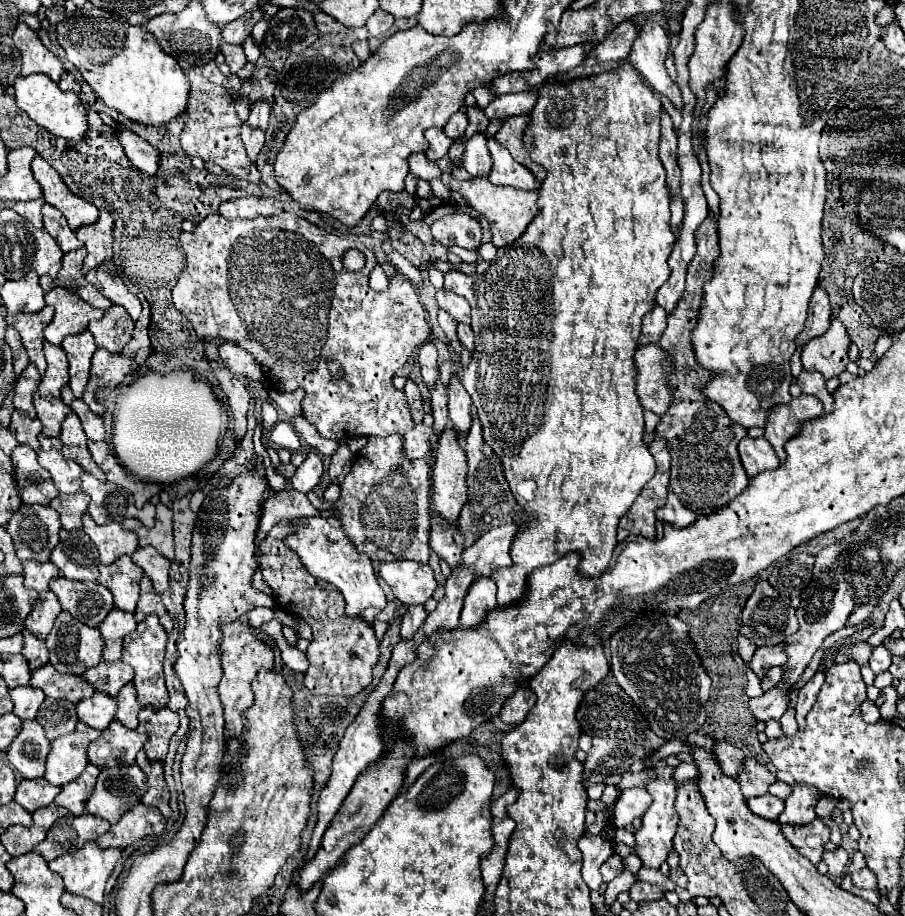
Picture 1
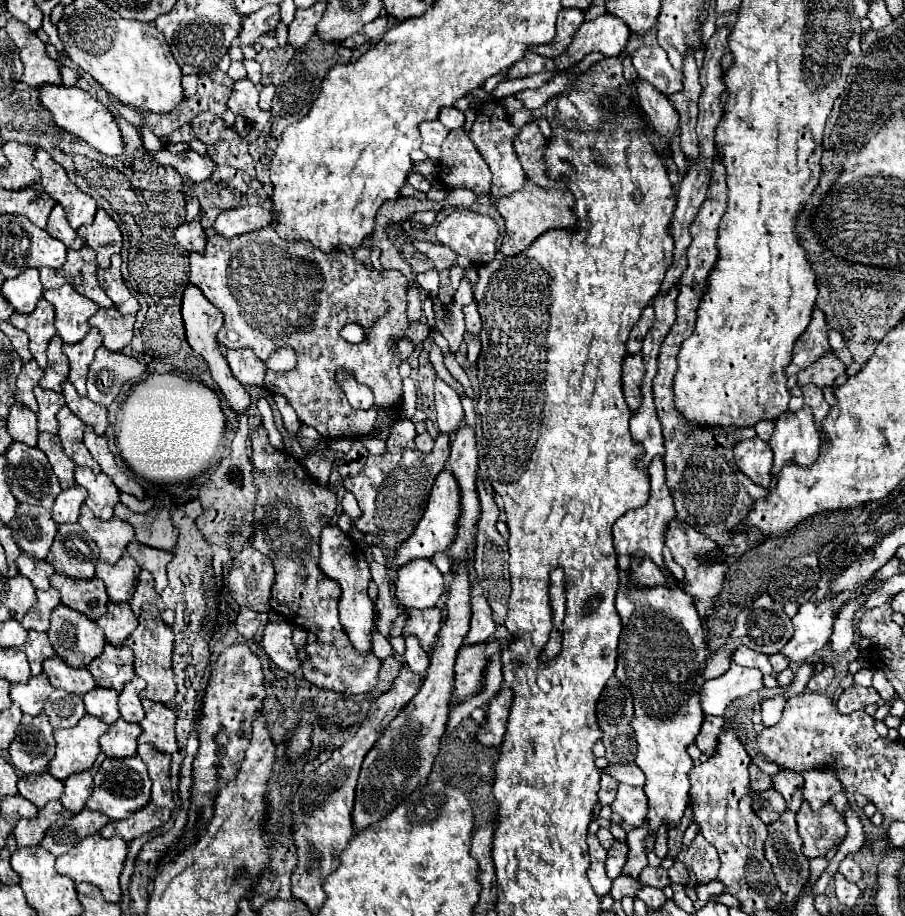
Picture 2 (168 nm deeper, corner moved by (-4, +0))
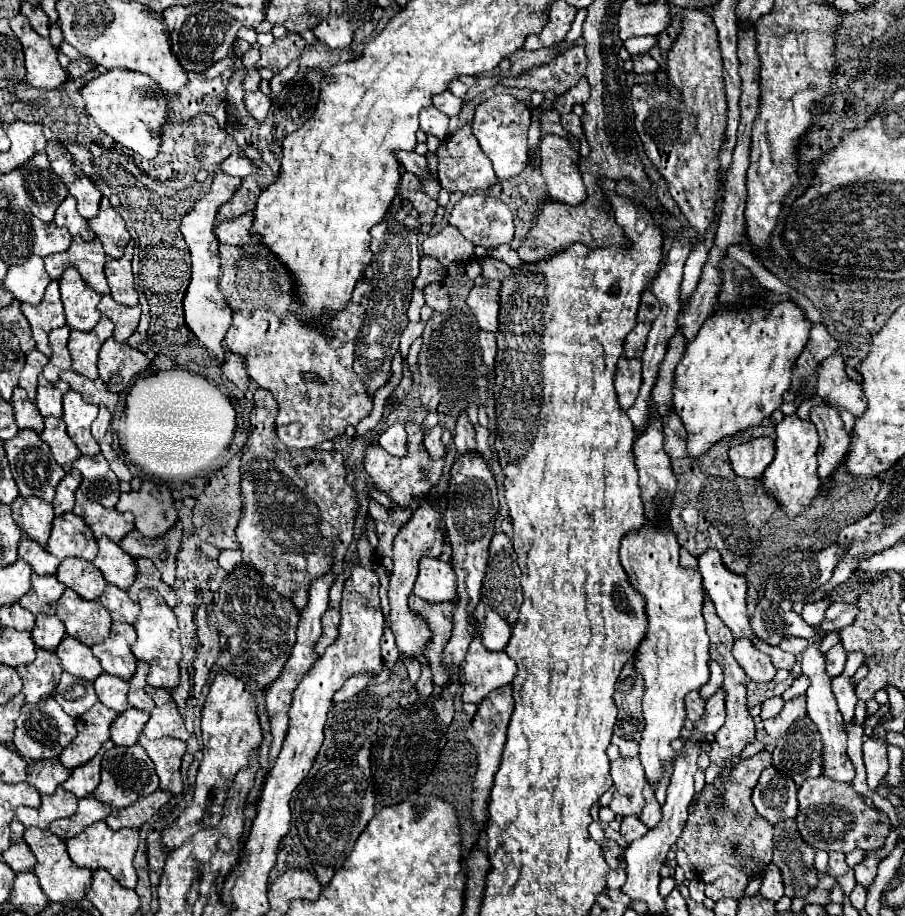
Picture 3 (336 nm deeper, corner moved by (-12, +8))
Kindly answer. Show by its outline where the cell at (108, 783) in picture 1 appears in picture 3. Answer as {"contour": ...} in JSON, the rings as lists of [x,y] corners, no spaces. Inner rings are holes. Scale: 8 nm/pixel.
{"contour":[[[134,744],[130,748],[114,746],[104,754],[102,782],[94,790],[96,800],[110,804],[112,808],[124,808],[124,806],[132,806],[134,800],[138,800],[138,798],[150,796],[154,790],[158,790],[158,776],[156,776],[156,770],[154,770],[150,756],[144,752],[144,748],[140,744]]]}

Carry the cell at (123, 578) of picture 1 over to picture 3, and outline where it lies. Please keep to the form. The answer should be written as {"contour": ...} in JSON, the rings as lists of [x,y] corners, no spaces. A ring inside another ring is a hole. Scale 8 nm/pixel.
{"contour":[[[100,538],[98,546],[100,550],[94,558],[94,566],[100,568],[108,584],[128,590],[136,580],[136,560],[108,538]]]}

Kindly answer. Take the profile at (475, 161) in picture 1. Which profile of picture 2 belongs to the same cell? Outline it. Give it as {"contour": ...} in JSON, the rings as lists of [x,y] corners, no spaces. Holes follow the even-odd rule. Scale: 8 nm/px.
{"contour":[[[464,128],[450,130],[442,144],[438,166],[438,180],[446,188],[468,188],[476,196],[490,194],[488,166],[484,164],[484,160],[480,160],[480,154],[464,134]]]}

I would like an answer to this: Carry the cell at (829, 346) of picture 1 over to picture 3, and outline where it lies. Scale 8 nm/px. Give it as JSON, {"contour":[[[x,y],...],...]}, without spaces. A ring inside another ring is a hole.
{"contour":[[[830,356],[816,368],[816,392],[824,400],[832,402],[838,410],[850,410],[860,416],[866,410],[866,398],[858,382],[852,382],[846,372],[844,356]]]}

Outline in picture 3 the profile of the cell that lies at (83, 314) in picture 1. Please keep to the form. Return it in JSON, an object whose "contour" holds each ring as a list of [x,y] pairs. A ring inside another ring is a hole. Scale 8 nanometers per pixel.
{"contour":[[[76,268],[64,270],[58,284],[62,292],[66,324],[72,330],[92,330],[100,320],[100,312],[96,308],[100,302],[100,294],[96,294],[80,278]]]}

